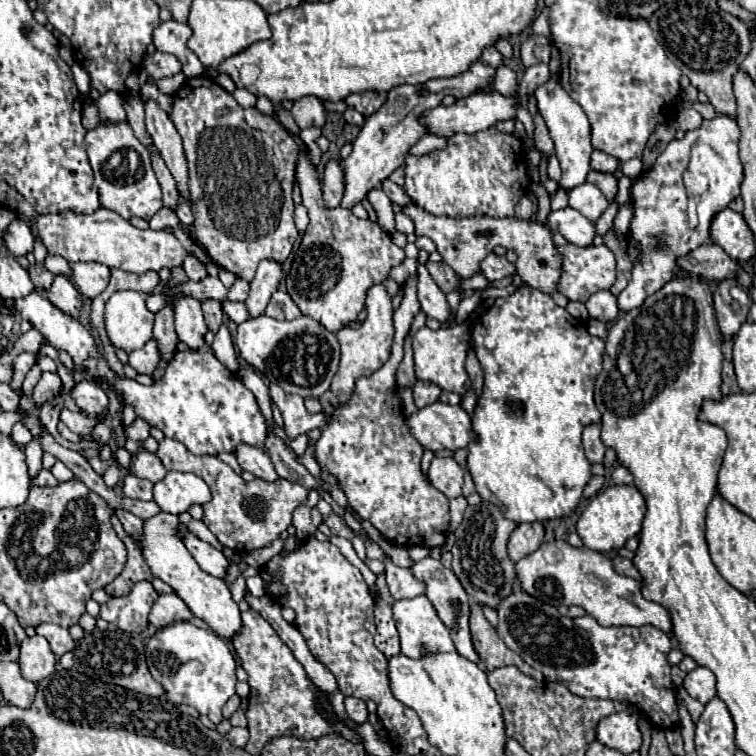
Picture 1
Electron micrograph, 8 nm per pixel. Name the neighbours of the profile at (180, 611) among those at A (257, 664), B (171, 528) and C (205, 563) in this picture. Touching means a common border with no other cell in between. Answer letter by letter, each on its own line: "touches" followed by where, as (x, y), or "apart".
A: apart
B: touches (184, 601)
C: apart

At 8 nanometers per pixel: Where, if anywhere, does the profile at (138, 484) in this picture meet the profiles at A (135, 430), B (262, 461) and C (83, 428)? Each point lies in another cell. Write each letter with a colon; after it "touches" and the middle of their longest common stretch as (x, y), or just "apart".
A: apart
B: apart
C: apart

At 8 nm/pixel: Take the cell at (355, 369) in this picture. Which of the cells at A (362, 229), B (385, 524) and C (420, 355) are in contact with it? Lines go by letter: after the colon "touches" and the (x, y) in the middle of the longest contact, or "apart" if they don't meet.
A: touches (367, 292)
B: touches (380, 367)
C: apart

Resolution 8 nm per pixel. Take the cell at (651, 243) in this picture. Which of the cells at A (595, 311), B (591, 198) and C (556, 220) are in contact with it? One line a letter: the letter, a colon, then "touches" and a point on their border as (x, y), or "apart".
A: touches (617, 305)
B: apart
C: apart

